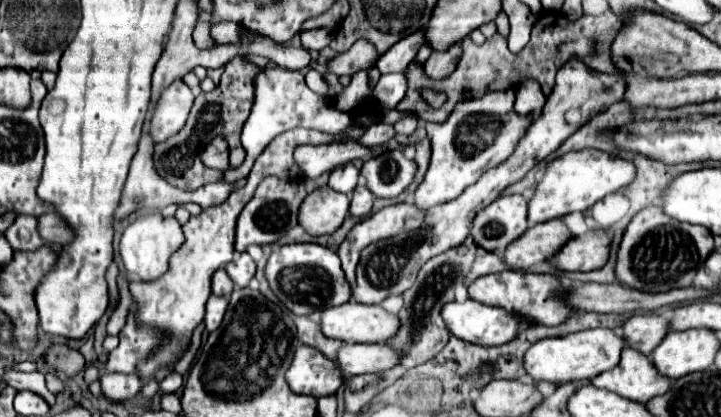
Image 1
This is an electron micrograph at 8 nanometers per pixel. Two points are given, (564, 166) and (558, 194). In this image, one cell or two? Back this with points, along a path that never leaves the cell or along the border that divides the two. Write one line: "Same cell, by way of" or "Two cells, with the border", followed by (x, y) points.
Same cell, by way of (566, 180)

